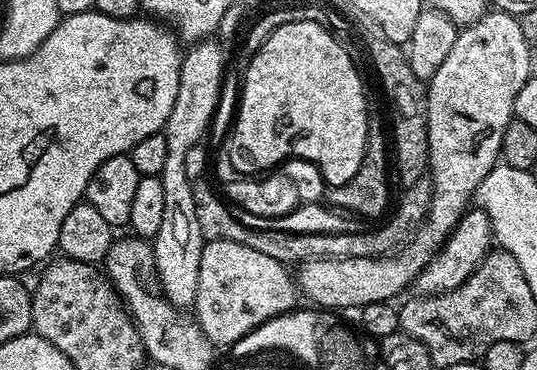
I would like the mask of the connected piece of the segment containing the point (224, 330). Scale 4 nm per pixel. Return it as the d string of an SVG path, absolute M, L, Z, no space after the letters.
M210 240L199 266L199 286L192 311L197 325L215 346L231 346L263 322L298 307L299 285L290 269L268 254L230 240Z

